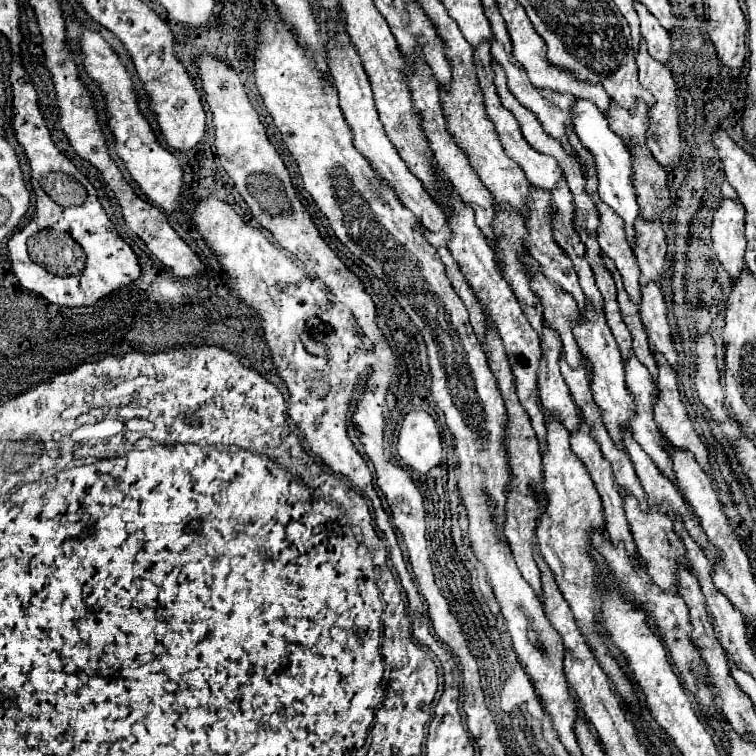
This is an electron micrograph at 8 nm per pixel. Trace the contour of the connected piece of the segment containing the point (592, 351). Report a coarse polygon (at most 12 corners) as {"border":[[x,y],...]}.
{"border":[[604,317],[574,327],[594,365],[590,383],[616,447],[626,451],[636,405]]}

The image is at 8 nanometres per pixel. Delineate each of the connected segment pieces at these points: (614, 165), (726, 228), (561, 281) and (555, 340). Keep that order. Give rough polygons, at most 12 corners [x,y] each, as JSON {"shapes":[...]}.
{"shapes":[[[576,99],[574,131],[594,155],[598,191],[628,243],[640,215],[632,155],[592,101]],[[724,197],[712,219],[712,245],[734,281],[744,261],[744,209]],[[550,193],[530,197],[530,255],[544,277],[576,299],[586,295],[574,263],[556,243]],[[546,329],[542,407],[554,413],[570,435],[582,425],[582,413],[560,373],[562,341]]]}

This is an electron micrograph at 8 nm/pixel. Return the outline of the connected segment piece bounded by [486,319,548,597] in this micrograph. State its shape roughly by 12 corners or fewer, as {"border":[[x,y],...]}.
{"border":[[488,319],[488,365],[510,425],[506,539],[524,579],[542,597],[534,561],[546,513],[542,453],[522,407],[504,345]]}

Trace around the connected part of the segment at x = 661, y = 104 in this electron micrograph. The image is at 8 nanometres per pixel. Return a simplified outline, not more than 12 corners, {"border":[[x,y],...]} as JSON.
{"border":[[650,57],[636,59],[640,83],[654,95],[648,149],[664,167],[686,163],[678,85]]}

